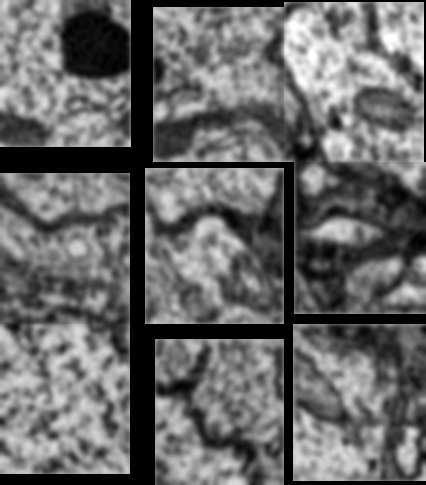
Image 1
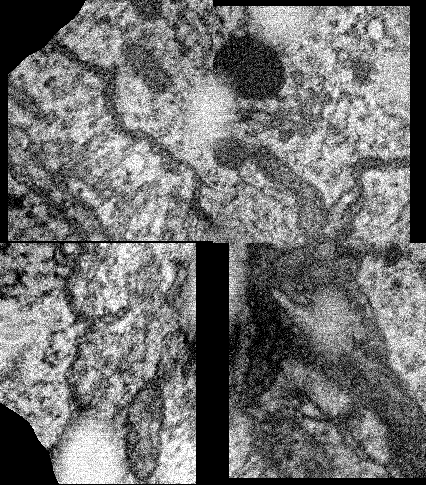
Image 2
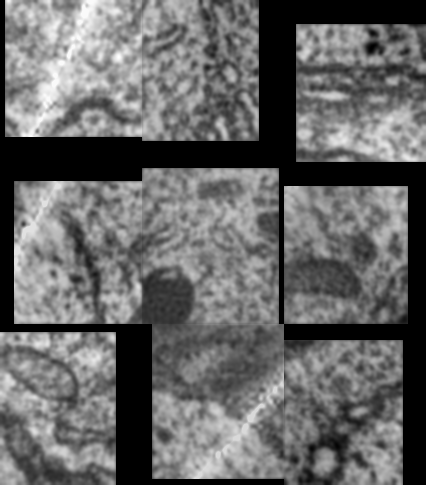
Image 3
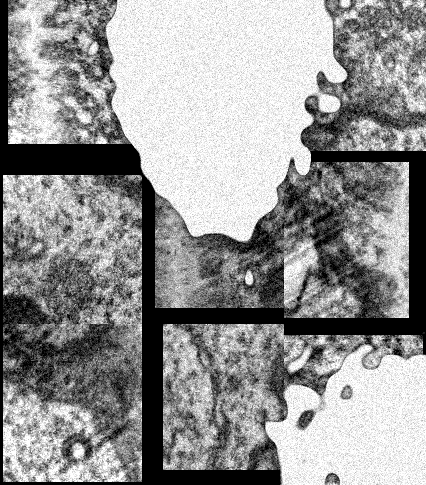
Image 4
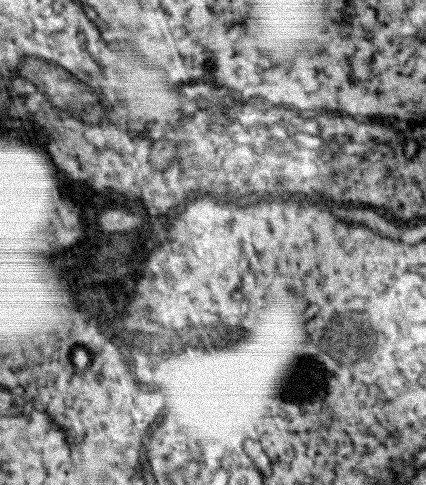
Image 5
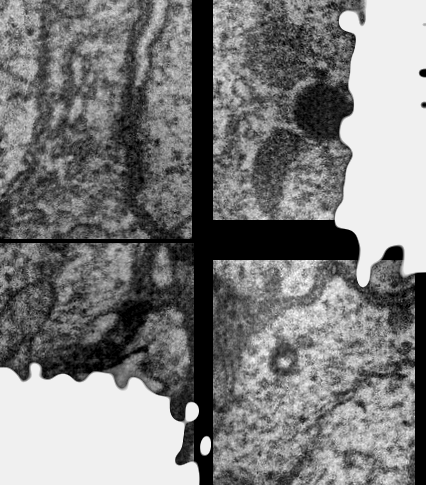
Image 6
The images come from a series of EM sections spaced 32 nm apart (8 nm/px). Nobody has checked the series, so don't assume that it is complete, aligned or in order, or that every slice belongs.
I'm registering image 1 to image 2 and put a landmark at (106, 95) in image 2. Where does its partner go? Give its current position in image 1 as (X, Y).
(5, 203)

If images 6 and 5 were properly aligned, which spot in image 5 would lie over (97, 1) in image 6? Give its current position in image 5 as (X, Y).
(419, 170)

